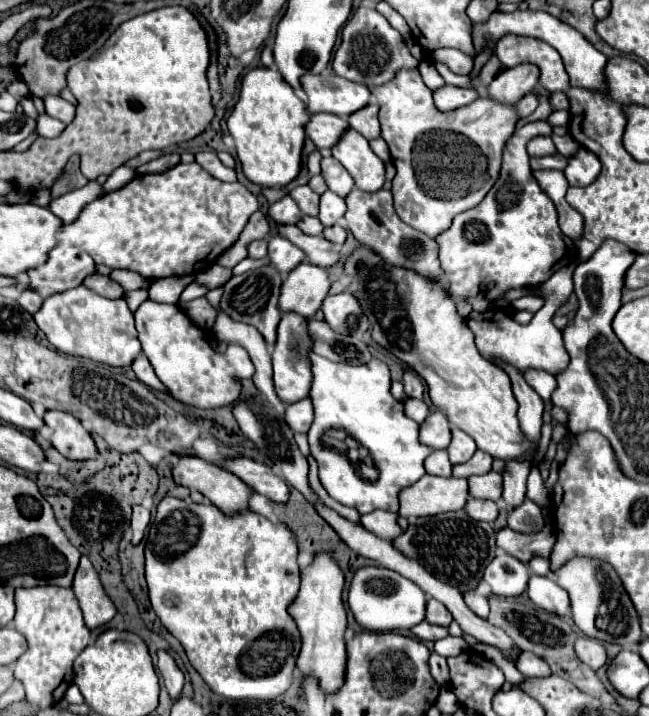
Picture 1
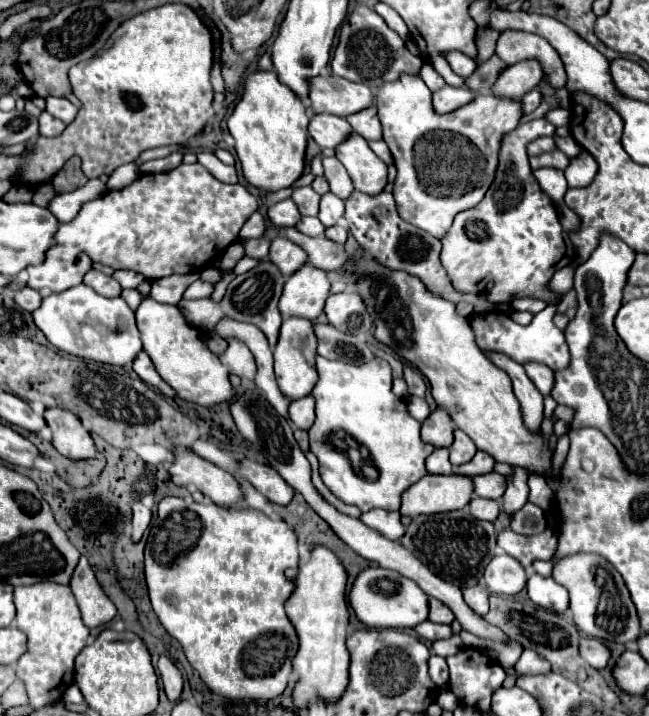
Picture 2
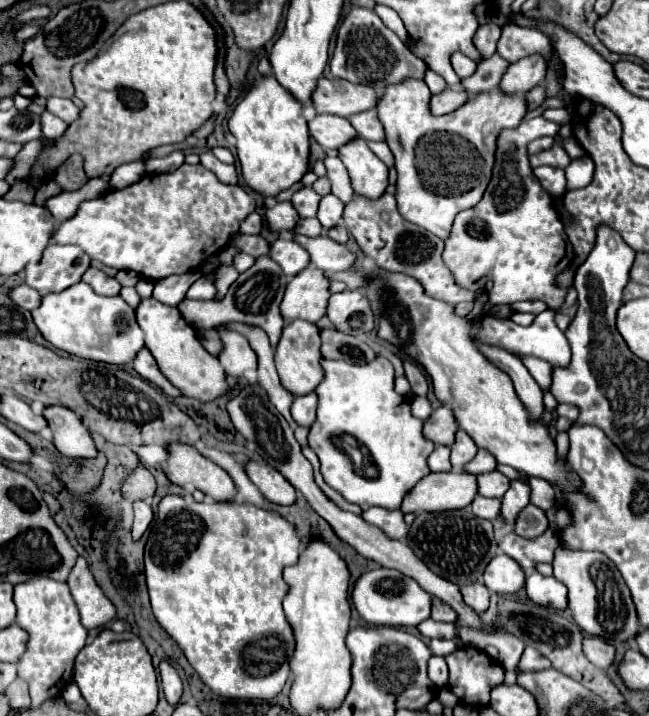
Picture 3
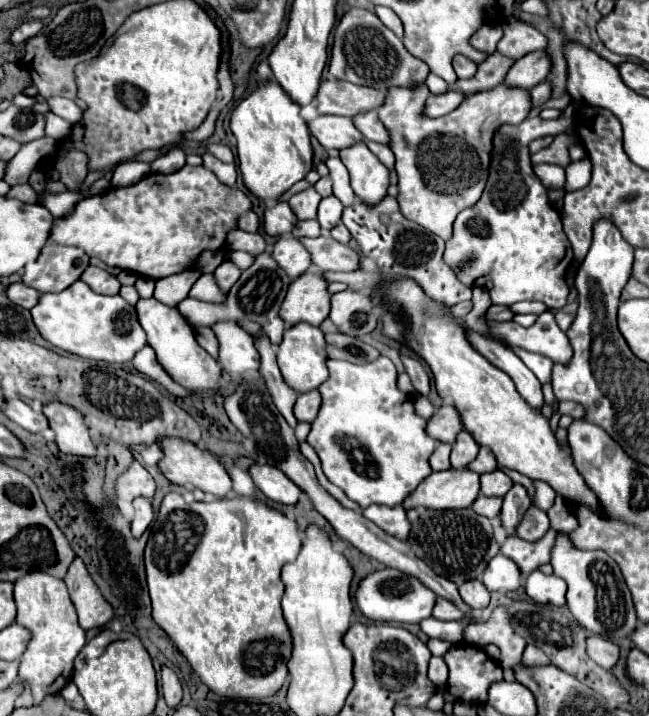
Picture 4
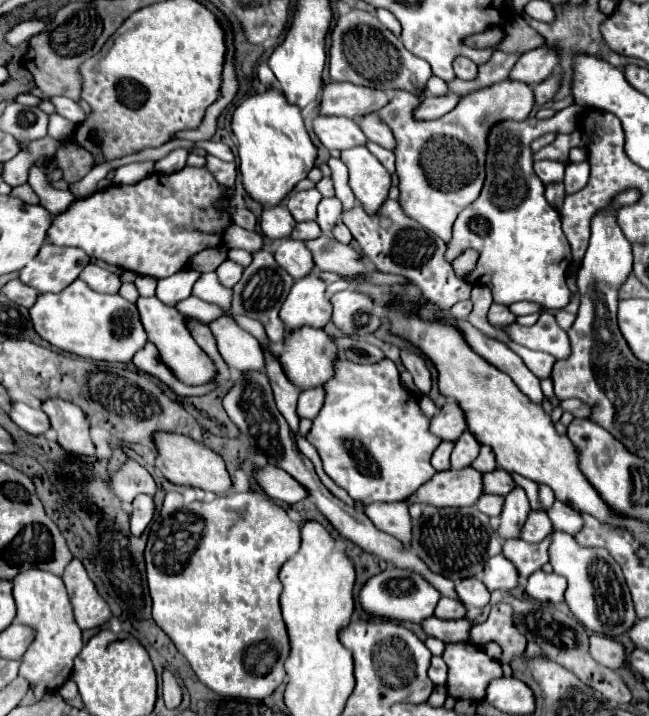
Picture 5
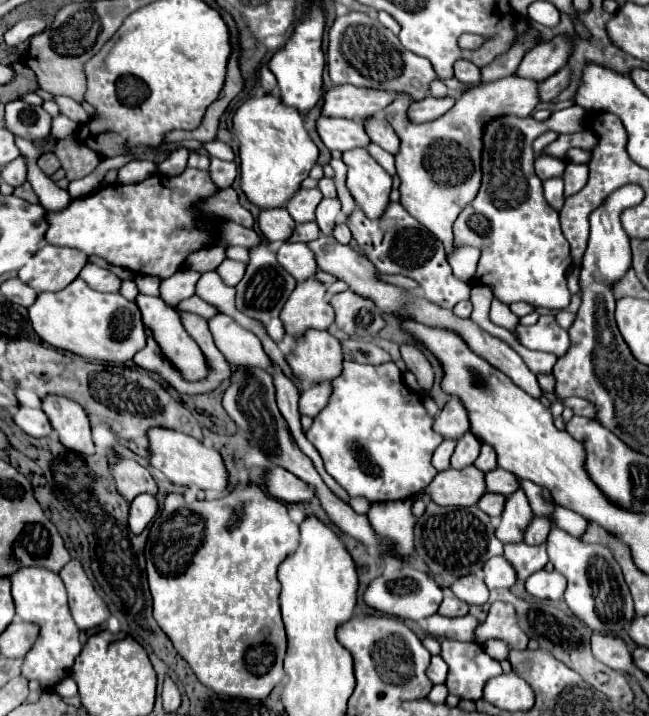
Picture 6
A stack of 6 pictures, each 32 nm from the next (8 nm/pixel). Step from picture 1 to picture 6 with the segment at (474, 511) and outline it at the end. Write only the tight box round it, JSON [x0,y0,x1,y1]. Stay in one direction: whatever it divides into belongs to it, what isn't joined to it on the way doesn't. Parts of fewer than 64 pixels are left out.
[478,492,506,516]

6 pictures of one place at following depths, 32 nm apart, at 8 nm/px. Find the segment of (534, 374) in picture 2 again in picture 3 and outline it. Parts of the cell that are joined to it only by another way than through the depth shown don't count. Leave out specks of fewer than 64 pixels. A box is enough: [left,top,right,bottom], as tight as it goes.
[522,358,552,392]

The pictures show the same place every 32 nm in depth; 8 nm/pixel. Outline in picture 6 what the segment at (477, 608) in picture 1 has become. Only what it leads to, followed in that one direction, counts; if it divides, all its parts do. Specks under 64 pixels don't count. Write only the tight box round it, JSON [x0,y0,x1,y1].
[452,576,488,606]

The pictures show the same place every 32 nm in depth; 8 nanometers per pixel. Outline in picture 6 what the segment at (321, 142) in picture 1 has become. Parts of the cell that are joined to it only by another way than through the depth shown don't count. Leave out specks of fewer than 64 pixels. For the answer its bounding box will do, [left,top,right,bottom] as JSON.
[316,118,370,150]

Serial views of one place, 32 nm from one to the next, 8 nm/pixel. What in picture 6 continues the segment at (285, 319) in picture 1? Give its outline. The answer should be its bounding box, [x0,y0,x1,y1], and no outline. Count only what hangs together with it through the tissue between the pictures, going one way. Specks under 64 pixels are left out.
[284,330,342,386]

